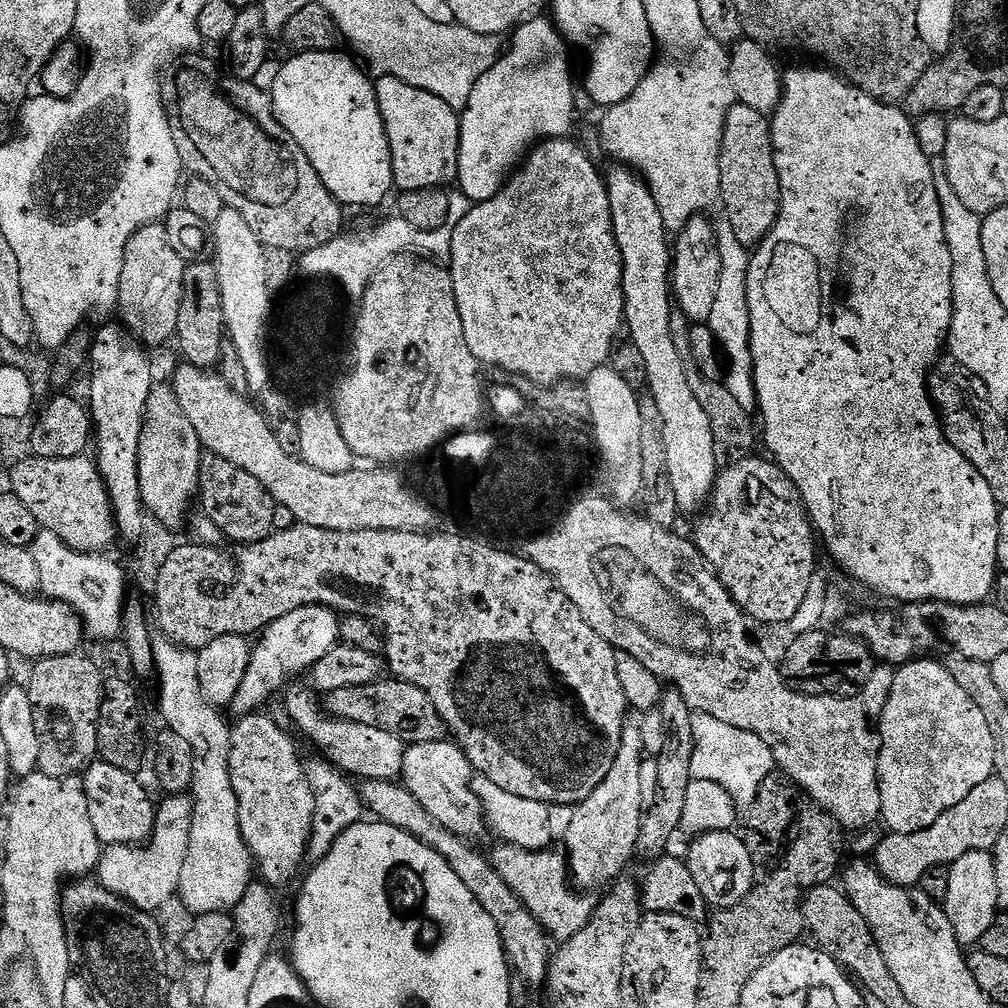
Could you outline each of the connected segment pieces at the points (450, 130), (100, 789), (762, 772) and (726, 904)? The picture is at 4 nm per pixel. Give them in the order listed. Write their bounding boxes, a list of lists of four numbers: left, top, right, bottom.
[[375,76,460,192],[82,762,157,846],[690,714,776,810],[686,831,756,910]]

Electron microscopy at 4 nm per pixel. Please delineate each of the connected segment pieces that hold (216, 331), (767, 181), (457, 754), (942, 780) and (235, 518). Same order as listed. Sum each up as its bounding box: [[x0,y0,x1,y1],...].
[[175,263,225,370],[720,103,780,246],[402,739,486,838],[879,659,994,834],[198,451,278,546]]

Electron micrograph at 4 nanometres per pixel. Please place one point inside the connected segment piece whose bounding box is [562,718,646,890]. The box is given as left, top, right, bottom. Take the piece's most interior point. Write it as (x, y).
(602, 839)

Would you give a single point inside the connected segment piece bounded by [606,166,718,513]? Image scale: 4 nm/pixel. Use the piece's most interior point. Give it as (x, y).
(691, 448)

